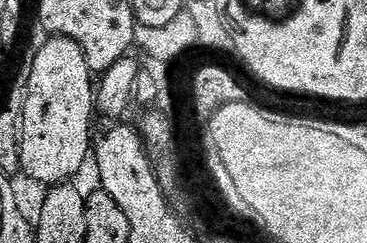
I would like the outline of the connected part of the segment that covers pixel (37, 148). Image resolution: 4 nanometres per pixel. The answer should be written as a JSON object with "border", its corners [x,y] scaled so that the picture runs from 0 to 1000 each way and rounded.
{"border":[[[150,148],[128,160],[134,173],[101,214],[87,239],[87,292],[76,305],[76,354],[65,370],[65,465],[54,506],[54,695],[63,728],[90,733],[98,749],[123,749],[123,770],[139,774],[155,757],[183,753],[229,683],[229,663],[243,663],[245,605],[256,584],[251,535],[251,486],[256,490],[256,309],[251,284],[234,263],[234,230],[223,198],[202,165],[188,156],[155,156]]]}

